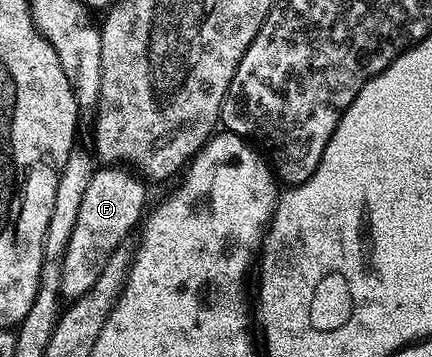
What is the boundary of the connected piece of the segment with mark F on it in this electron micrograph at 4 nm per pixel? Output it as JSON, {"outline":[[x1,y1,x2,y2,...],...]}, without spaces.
{"outline":[[106,166,93,173,60,262,60,296,65,301,76,300,95,284,108,258,126,240,130,228,137,227,145,211,143,186,143,181,133,173,116,166]]}

